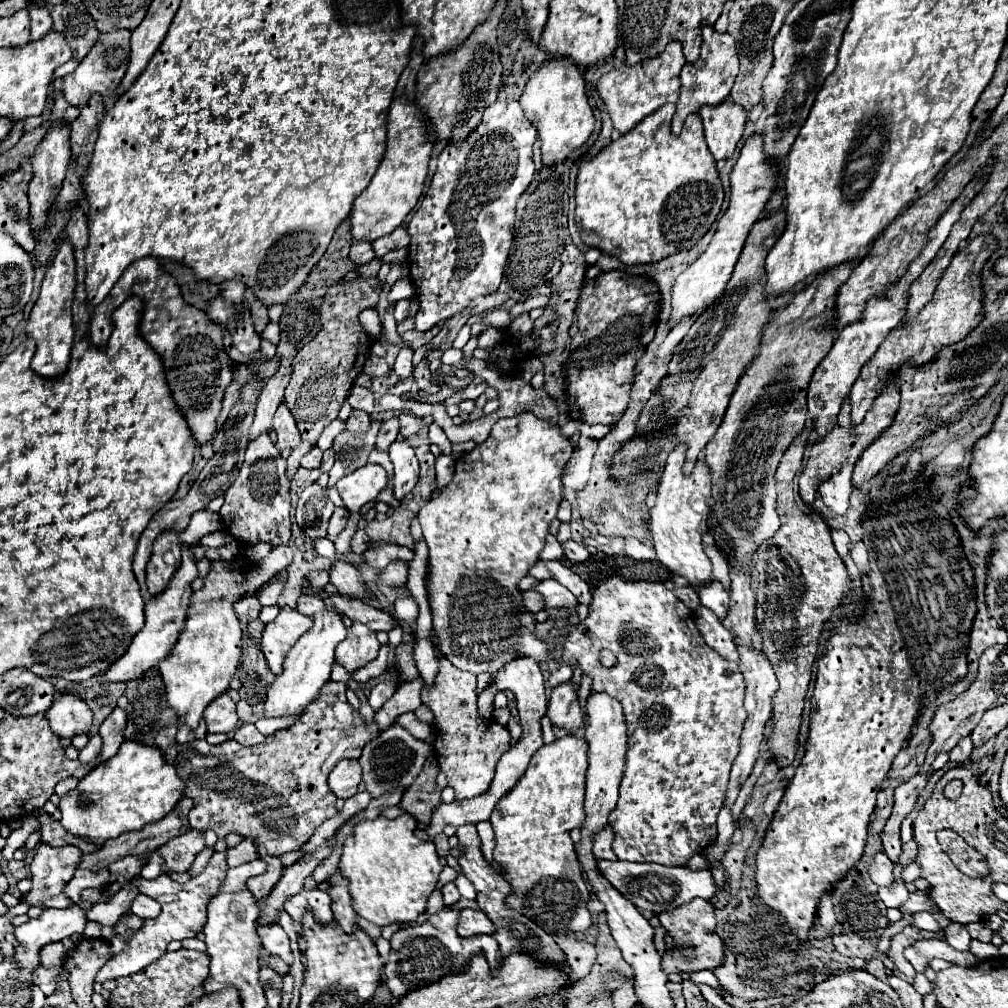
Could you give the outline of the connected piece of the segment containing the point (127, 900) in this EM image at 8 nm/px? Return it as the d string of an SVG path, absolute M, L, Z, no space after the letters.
M127 882L121 892L115 894L113 900L109 902L99 902L91 910L87 911L87 919L99 924L115 924L129 908L135 896L139 894L139 888L135 882Z

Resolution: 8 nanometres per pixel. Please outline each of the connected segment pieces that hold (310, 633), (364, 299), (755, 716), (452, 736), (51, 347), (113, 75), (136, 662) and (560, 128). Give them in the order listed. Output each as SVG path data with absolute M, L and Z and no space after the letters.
M329 606L323 612L317 612L313 616L313 626L299 638L299 642L287 654L283 672L267 688L265 716L277 718L277 716L293 716L295 712L303 712L313 702L315 694L319 694L323 684L329 680L331 666L335 662L335 646L343 638L345 638L343 614L335 606Z
M357 278L331 286L321 306L321 334L311 340L293 362L293 376L285 390L285 404L297 420L303 440L317 442L323 428L337 418L341 404L345 402L353 380L363 370L363 364L371 352L373 338L359 322L359 312L377 308L381 294L381 282L375 278Z
M735 638L735 644L737 644L737 652L741 654L741 660L739 660L739 666L743 670L743 676L747 676L747 698L745 698L745 706L747 706L747 712L749 712L749 718L745 722L745 728L743 728L743 738L741 738L741 752L735 760L735 766L731 768L731 778L729 778L729 788L727 788L727 798L725 798L725 804L729 806L731 802L737 800L737 794L739 794L739 788L741 784L749 778L751 770L753 770L753 764L757 760L757 748L763 740L763 730L765 730L765 722L769 720L769 714L773 710L773 694L777 692L779 688L779 682L777 682L777 676L769 664L769 660L765 658L765 654L761 650L755 650L755 648L749 648L749 646L741 646L739 640Z
M437 652L439 672L431 686L423 686L421 700L435 714L435 754L439 768L447 774L449 786L455 788L457 800L479 796L489 790L491 778L495 776L497 760L509 750L509 730L497 720L485 720L477 714L477 676L471 672L457 670L443 654Z
M63 240L57 248L57 254L53 262L49 264L39 300L35 302L29 322L27 322L27 334L37 342L37 352L33 356L31 368L43 376L43 378L57 378L63 376L69 366L69 354L75 338L73 328L73 316L71 316L71 304L73 304L73 290L75 290L75 258L73 258L73 246L71 242Z
M113 30L113 32L101 34L99 42L91 48L87 58L79 62L77 70L63 78L63 96L71 106L83 108L87 106L93 94L111 96L117 90L117 86L121 84L121 78L127 72L127 64L129 64L129 36L131 36L129 30Z
M183 550L181 566L175 572L175 576L171 578L171 582L165 588L165 592L147 600L143 630L133 638L127 654L123 654L123 658L119 658L119 662L115 662L105 674L101 674L101 680L109 680L109 682L119 682L119 680L127 682L127 680L133 680L143 670L149 670L149 668L157 666L157 662L169 654L171 646L177 642L177 638L179 638L179 634L183 630L183 624L187 620L187 610L189 610L191 594L193 594L191 582L195 578L197 578L197 560L193 558L191 550Z
M557 56L547 58L547 62L527 80L525 92L519 102L527 118L539 132L543 164L559 164L573 150L581 148L593 132L595 118L585 94L583 68L579 68L569 58L557 58Z

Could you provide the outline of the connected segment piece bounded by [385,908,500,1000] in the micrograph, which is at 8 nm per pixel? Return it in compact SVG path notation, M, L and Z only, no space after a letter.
M445 908L433 916L429 916L423 924L413 924L409 928L403 928L393 934L391 938L391 950L401 956L401 960L391 962L385 966L385 984L393 992L393 998L399 1000L407 992L417 990L421 986L429 986L437 982L439 978L447 976L451 970L461 970L467 966L471 956L485 954L489 964L495 968L499 964L499 947L491 936L475 936L475 938L461 938L457 934L457 922L459 922L459 910Z

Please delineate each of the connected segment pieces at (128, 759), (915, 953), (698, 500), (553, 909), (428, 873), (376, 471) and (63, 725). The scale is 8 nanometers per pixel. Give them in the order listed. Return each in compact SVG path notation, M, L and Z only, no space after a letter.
M123 742L113 758L79 780L71 796L61 798L61 826L73 836L101 846L123 832L141 830L145 824L167 816L181 800L183 790L181 778L175 768L165 762L161 748L141 742Z
M917 940L905 950L905 958L913 964L917 972L925 972L933 958L943 958L957 966L977 966L979 960L971 952L961 952L951 948L943 940Z
M677 444L667 458L663 476L659 480L659 492L655 506L649 510L653 544L657 550L657 560L671 572L677 572L687 582L707 582L711 576L711 562L703 552L701 526L711 510L711 470L703 460L699 460L689 476L681 472L685 462L685 444Z
M575 734L559 738L553 744L537 750L537 754L529 762L523 782L519 782L519 786L511 790L511 794L507 794L507 798L503 798L503 802L499 802L499 806L495 806L491 814L491 824L497 838L493 856L495 862L503 866L505 878L513 886L513 894L507 898L507 904L519 910L521 914L527 914L527 918L531 918L533 922L539 922L543 930L555 936L581 932L591 926L591 914L587 910L591 892L583 880L583 870L577 860L575 844L571 848L571 838L569 838L569 832L573 828L581 828L585 822L585 812L583 812L585 772L587 772L587 740Z
M403 812L401 816L393 820L385 816L379 816L375 820L361 820L355 824L353 834L343 842L339 868L343 876L349 880L349 894L353 898L353 910L377 926L387 926L393 922L415 922L417 916L425 912L427 898L437 888L437 880L443 866L435 852L435 844L431 840L425 842L417 838L415 830L417 830L417 820L411 814Z
M367 464L337 482L337 490L349 512L359 512L387 486L387 472L379 464Z
M63 692L53 700L53 706L47 712L51 730L61 738L73 738L81 732L89 732L93 722L93 712L85 700L77 694Z

